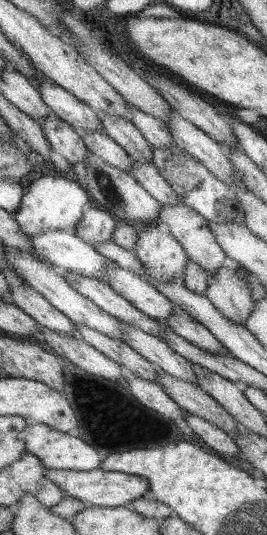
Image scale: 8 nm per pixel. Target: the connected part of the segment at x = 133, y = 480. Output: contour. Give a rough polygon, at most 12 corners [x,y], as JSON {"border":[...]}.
{"border":[[45,469],[85,506],[125,506],[148,495],[133,474]]}

